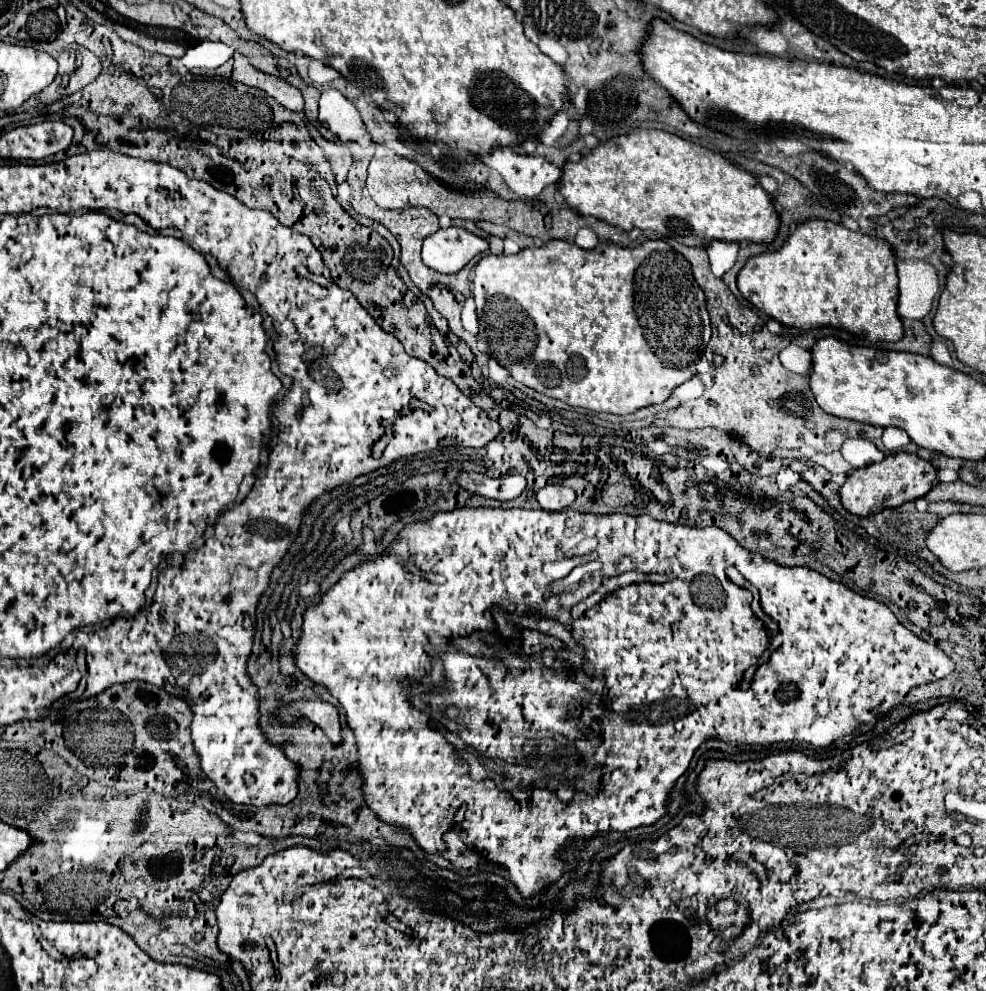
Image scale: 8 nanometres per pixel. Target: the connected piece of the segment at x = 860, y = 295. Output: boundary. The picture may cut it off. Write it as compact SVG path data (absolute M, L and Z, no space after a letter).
M814 217L798 223L794 233L790 233L790 237L784 241L782 249L752 255L738 273L738 289L754 307L758 307L782 325L792 325L798 329L832 325L866 337L872 343L898 341L902 337L902 323L896 313L896 271L896 255L888 243L864 233L848 231L840 223Z

